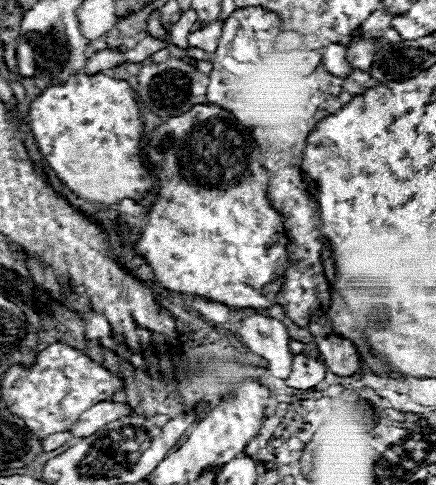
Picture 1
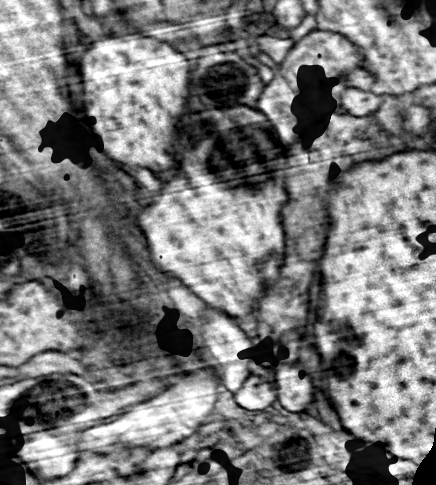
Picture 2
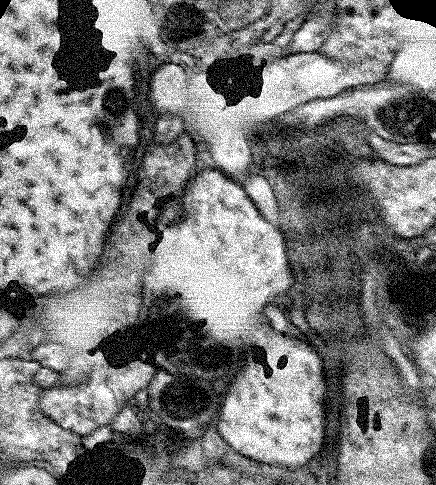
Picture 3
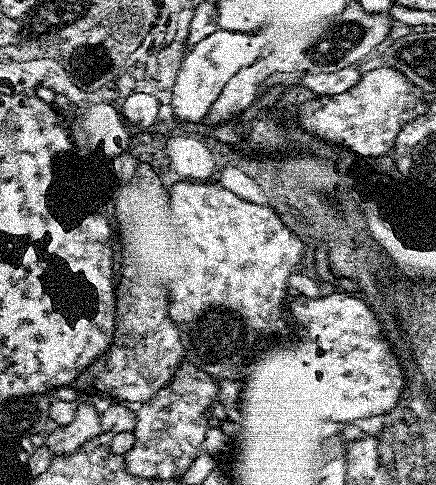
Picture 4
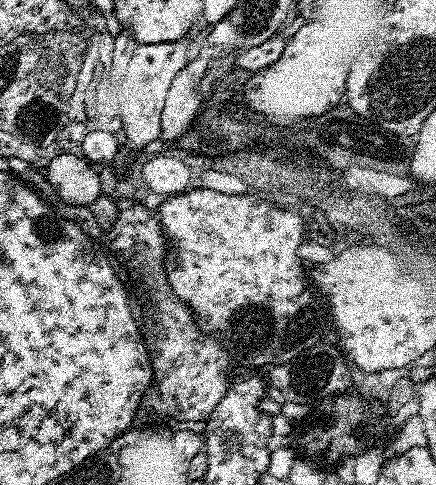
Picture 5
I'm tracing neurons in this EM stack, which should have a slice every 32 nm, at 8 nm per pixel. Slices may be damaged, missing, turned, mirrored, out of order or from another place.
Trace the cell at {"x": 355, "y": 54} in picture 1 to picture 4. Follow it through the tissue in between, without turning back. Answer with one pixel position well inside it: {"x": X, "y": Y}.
{"x": 63, "y": 411}

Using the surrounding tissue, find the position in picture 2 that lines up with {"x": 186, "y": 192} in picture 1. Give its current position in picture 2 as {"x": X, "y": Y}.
{"x": 205, "y": 184}

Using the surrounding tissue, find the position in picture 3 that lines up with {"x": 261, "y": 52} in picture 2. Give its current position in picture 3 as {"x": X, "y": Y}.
{"x": 143, "y": 422}

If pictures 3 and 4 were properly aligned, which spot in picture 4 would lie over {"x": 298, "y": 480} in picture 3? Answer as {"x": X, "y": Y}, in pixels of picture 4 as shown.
{"x": 397, "y": 418}

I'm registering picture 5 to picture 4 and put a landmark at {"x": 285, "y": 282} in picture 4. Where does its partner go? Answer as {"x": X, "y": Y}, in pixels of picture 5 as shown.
{"x": 295, "y": 255}

